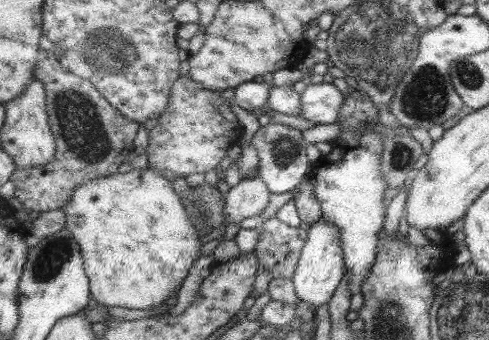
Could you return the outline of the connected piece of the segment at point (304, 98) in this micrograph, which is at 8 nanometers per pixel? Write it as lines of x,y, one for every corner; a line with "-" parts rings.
332,83
308,84
300,94
300,117
310,123
328,125
338,118
344,95

